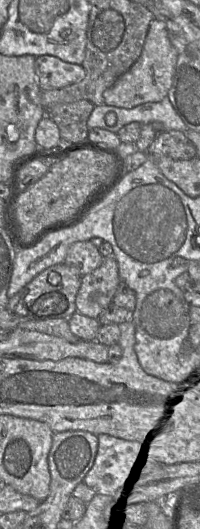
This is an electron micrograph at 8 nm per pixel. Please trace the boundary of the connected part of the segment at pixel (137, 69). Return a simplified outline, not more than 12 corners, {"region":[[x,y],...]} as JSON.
{"region":[[154,18],[135,63],[104,91],[131,109],[169,91],[177,51]]}

